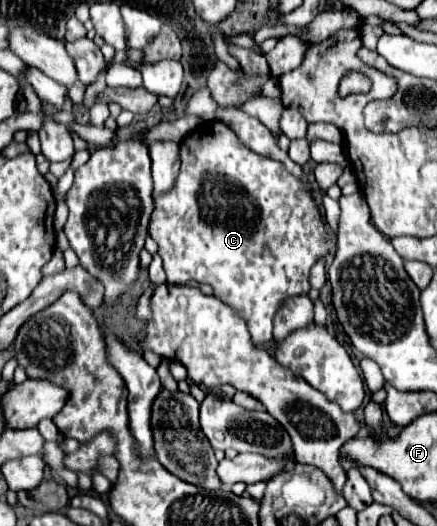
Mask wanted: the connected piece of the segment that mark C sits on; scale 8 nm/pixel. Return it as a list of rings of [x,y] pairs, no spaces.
[[[220,120],[202,122],[196,130],[192,130],[180,142],[180,156],[182,156],[182,166],[180,166],[178,180],[176,180],[174,188],[170,192],[166,192],[166,196],[156,196],[154,198],[154,212],[152,212],[150,226],[148,226],[148,234],[152,236],[152,240],[160,248],[158,254],[164,260],[164,270],[166,270],[168,282],[170,284],[186,284],[190,280],[196,280],[200,284],[202,282],[210,284],[212,290],[214,290],[214,296],[218,300],[224,300],[226,304],[230,304],[238,312],[238,316],[242,316],[242,320],[248,320],[246,324],[250,328],[250,336],[252,336],[254,344],[256,346],[268,346],[272,342],[272,326],[274,326],[272,320],[274,320],[274,314],[276,314],[278,306],[282,304],[282,300],[290,298],[290,296],[298,296],[298,294],[308,294],[308,290],[310,290],[308,276],[310,276],[312,264],[322,256],[326,256],[326,258],[332,256],[332,236],[330,236],[330,232],[326,230],[326,226],[324,226],[324,222],[320,218],[318,206],[316,206],[316,202],[312,198],[312,192],[300,180],[290,176],[288,170],[282,166],[282,162],[270,160],[266,156],[258,156],[256,152],[250,152],[242,144],[242,140],[238,140],[238,136],[234,136],[234,132],[230,132],[230,128],[226,128],[226,124],[222,124]]]

